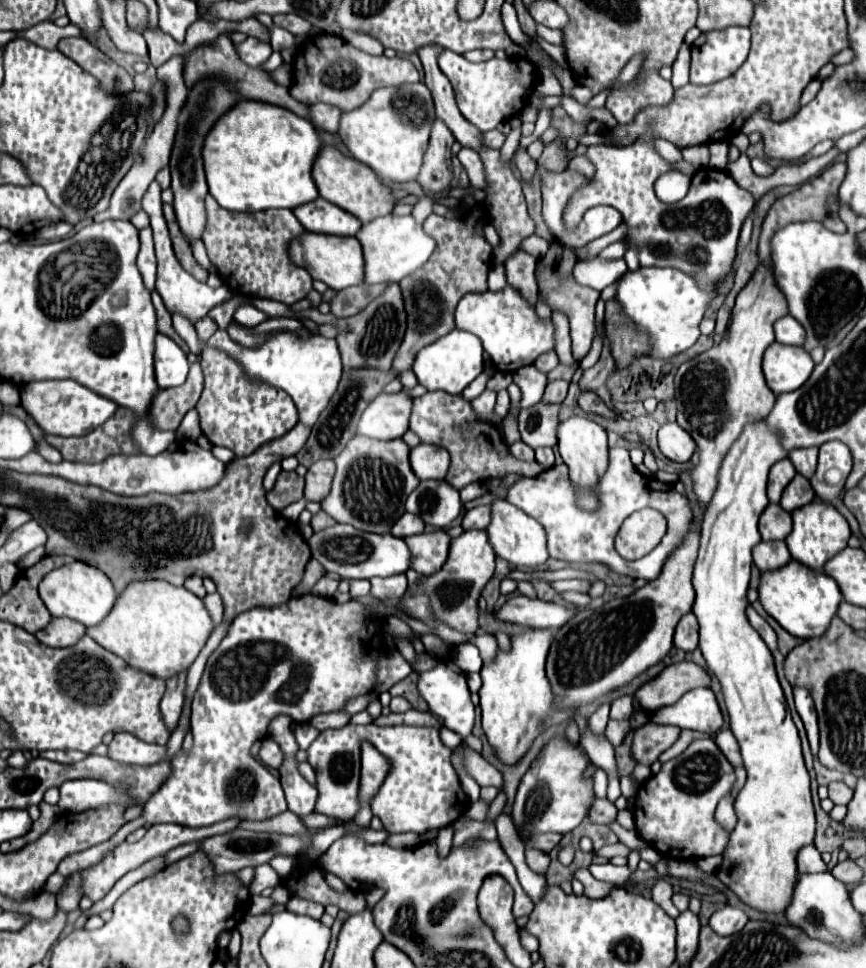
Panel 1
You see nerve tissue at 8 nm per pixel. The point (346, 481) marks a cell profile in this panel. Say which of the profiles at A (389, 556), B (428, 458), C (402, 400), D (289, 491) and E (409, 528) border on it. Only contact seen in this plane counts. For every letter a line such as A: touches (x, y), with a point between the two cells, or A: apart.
A: touches (360, 529)
B: touches (410, 466)
C: touches (377, 438)
D: apart
E: touches (396, 521)

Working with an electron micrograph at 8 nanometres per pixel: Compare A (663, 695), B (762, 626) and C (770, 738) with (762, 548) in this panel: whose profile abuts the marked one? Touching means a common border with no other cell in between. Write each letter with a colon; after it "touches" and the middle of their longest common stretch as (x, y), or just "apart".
A: apart
B: apart
C: touches (752, 549)

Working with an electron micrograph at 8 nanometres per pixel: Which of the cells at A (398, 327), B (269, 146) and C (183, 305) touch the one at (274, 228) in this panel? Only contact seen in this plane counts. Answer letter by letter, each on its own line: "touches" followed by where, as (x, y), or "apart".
A: touches (263, 298)
B: touches (245, 211)
C: touches (228, 288)

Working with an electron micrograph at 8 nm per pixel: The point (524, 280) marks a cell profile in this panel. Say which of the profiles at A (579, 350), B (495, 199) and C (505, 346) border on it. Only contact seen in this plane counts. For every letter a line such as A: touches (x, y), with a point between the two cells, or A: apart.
A: touches (536, 279)
B: touches (511, 254)
C: touches (521, 295)

